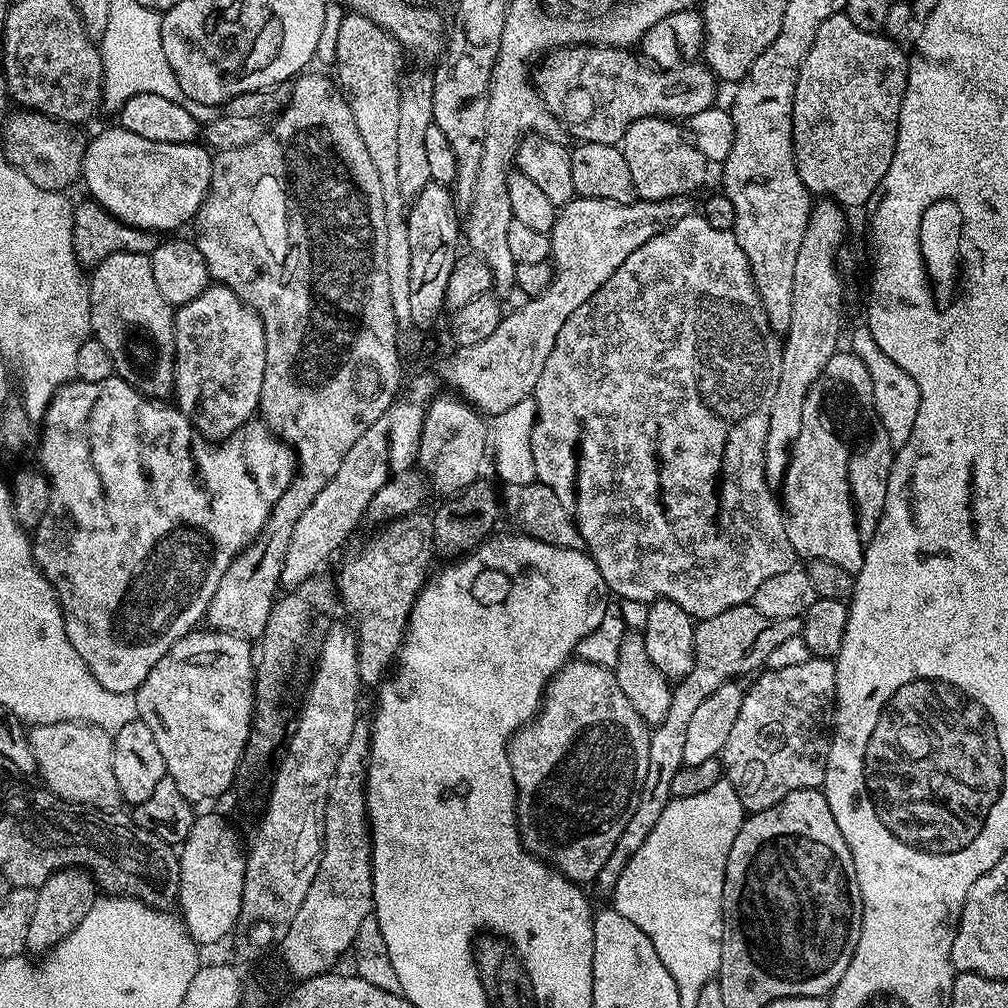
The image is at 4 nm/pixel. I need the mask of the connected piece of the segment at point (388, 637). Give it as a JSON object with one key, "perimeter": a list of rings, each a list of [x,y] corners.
{"perimeter":[[[419,511],[399,516],[397,520],[389,520],[376,530],[365,542],[364,549],[345,566],[344,573],[338,576],[339,599],[342,604],[344,600],[345,606],[356,615],[354,631],[361,685],[379,685],[395,661],[400,645],[404,643],[404,632],[408,629],[412,607],[424,589],[433,567],[433,538],[431,515]]]}

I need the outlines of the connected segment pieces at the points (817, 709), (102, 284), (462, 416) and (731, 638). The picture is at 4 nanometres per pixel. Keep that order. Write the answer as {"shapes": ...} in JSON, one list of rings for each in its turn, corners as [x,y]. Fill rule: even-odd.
{"shapes":[[[[813,658],[798,666],[786,666],[783,670],[768,668],[761,671],[755,677],[752,685],[747,685],[744,697],[742,698],[742,710],[734,721],[733,728],[730,729],[730,738],[726,738],[726,746],[722,753],[722,772],[728,781],[734,786],[738,798],[742,802],[745,813],[751,814],[761,812],[786,798],[794,790],[806,790],[807,788],[820,788],[826,778],[826,762],[830,754],[832,745],[832,725],[834,723],[834,713],[836,710],[836,666],[832,660],[822,660]]],[[[137,252],[110,254],[101,264],[91,269],[88,293],[90,294],[92,336],[98,342],[102,342],[106,350],[110,350],[115,375],[130,382],[130,386],[137,388],[143,396],[157,402],[167,401],[176,387],[176,346],[174,342],[176,317],[173,305],[168,304],[166,298],[162,298],[154,282],[151,259]]],[[[455,394],[437,395],[428,406],[420,439],[419,467],[428,477],[433,489],[448,498],[481,479],[480,467],[486,464],[486,445],[490,440],[490,428],[485,417],[471,404]]],[[[739,604],[730,610],[722,610],[722,614],[714,614],[714,618],[706,618],[696,624],[694,630],[694,666],[690,674],[675,681],[670,710],[666,710],[666,718],[651,729],[650,762],[646,762],[646,782],[642,782],[642,794],[638,798],[638,810],[634,810],[630,822],[626,822],[626,830],[618,838],[614,846],[614,854],[606,858],[606,866],[598,870],[594,887],[604,894],[610,894],[616,888],[622,870],[626,870],[626,862],[634,854],[638,854],[642,842],[650,838],[650,830],[654,830],[658,818],[662,818],[662,810],[666,810],[668,803],[674,799],[670,785],[674,777],[685,763],[682,758],[682,745],[686,742],[686,733],[692,716],[698,710],[698,705],[718,686],[733,683],[736,676],[744,676],[747,672],[756,674],[767,665],[770,653],[786,638],[801,635],[804,621],[801,617],[775,620],[766,618],[766,614],[758,614],[758,610],[751,604]]]]}

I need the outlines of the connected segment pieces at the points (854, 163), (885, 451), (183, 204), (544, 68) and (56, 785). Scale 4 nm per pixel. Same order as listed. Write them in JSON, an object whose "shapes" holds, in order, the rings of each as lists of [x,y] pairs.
{"shapes":[[[[836,12],[822,26],[818,26],[818,34],[814,34],[814,46],[806,54],[806,58],[800,63],[798,82],[794,86],[794,102],[792,103],[792,149],[796,155],[796,169],[798,178],[808,187],[809,192],[816,198],[827,198],[835,200],[837,204],[845,209],[863,209],[868,201],[872,199],[874,190],[878,190],[878,182],[890,170],[890,162],[894,158],[896,139],[898,138],[898,118],[902,110],[902,98],[906,94],[906,82],[908,81],[908,56],[899,48],[900,45],[895,39],[879,32],[867,32],[858,30],[854,22],[843,12]]],[[[851,350],[837,351],[836,355],[830,358],[830,362],[826,362],[826,370],[820,375],[818,382],[814,382],[814,386],[810,386],[810,394],[806,394],[806,402],[802,405],[802,430],[798,430],[798,438],[794,442],[790,466],[786,470],[782,485],[782,511],[785,518],[786,534],[790,534],[790,546],[794,546],[797,557],[803,558],[805,561],[825,560],[826,562],[834,562],[834,566],[842,566],[842,570],[853,574],[862,570],[862,562],[866,558],[868,543],[874,538],[874,530],[884,512],[888,475],[892,469],[892,457],[894,455],[890,438],[876,418],[875,406],[874,382],[870,382],[870,370],[866,370],[862,358],[858,358],[855,352]]],[[[121,126],[94,135],[84,151],[82,184],[96,200],[123,224],[151,232],[172,234],[175,228],[195,221],[196,211],[208,193],[213,153],[199,143],[154,142]]],[[[565,46],[545,55],[540,69],[534,72],[534,87],[543,100],[543,104],[561,121],[567,129],[567,135],[577,141],[589,144],[619,145],[624,139],[626,130],[634,122],[647,116],[665,118],[687,118],[702,114],[702,110],[717,103],[716,75],[703,63],[689,62],[680,68],[658,68],[645,62],[639,55],[631,56],[628,48],[611,46]]],[[[54,722],[38,724],[28,732],[28,745],[36,759],[36,772],[41,776],[43,787],[59,800],[71,804],[81,804],[83,808],[97,810],[116,810],[122,801],[118,790],[118,778],[114,778],[114,750],[112,749],[113,733],[102,730],[102,726],[74,722]]]]}

